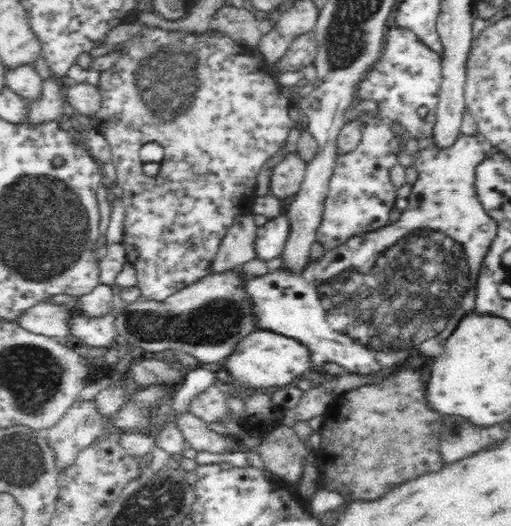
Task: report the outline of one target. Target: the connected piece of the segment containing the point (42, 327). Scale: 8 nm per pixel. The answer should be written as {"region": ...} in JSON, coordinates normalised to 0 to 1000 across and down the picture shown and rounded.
{"region":[[[80,572],[65,580],[43,603],[35,603],[47,624],[78,637],[106,641],[137,635],[137,610],[159,591],[159,578]]]}

